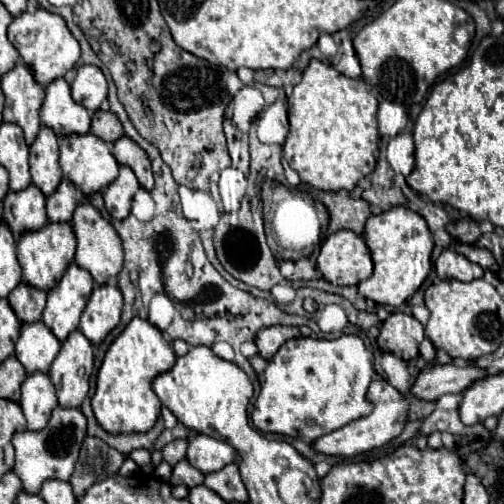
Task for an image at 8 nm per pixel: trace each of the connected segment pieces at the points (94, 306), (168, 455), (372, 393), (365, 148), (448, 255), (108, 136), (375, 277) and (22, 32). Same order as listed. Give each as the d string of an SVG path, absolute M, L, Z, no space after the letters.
M99 284L95 286L83 314L79 330L87 336L87 340L99 344L121 320L123 296L117 286Z
M173 440L173 442L169 442L161 452L163 452L163 460L169 462L171 466L175 466L179 460L185 458L187 440Z
M373 380L371 386L369 386L369 390L367 390L367 400L373 404L373 412L369 416L353 420L351 424L335 430L331 434L325 434L325 436L317 438L311 444L311 448L315 452L325 454L325 456L351 458L355 454L381 448L389 440L397 438L401 434L405 422L407 422L407 400L405 400L405 396L397 388L393 388L389 382L385 382L385 380Z
M311 60L309 66L305 68L303 72L303 78L299 84L293 86L293 92L291 96L287 98L288 112L289 112L289 134L287 134L287 140L283 144L283 158L289 162L289 166L299 174L299 178L307 184L311 184L313 188L319 188L319 190L333 190L333 192L339 192L339 190L347 190L351 192L355 188L355 184L373 172L375 168L375 156L373 152L377 150L377 144L379 144L379 132L377 132L377 98L367 90L367 84L363 80L353 80L353 78L347 78L343 74L339 74L331 64L327 62L321 62L321 60Z
M453 248L441 252L435 262L435 270L439 278L455 278L461 282L471 282L475 278L483 278L483 268L465 256L457 254Z
M97 110L97 112L93 112L91 132L105 142L115 142L123 134L123 128L121 128L119 118L113 112Z
M391 208L387 212L375 214L367 220L363 238L371 250L373 274L359 282L359 294L377 304L401 306L405 304L423 284L432 270L433 236L425 220L409 208Z
M35 8L33 12L25 10L19 16L15 16L13 22L9 24L9 40L19 50L21 58L33 68L35 80L43 86L55 78L65 76L65 72L75 66L81 54L79 42L67 28L65 20L59 14L53 14L45 8Z

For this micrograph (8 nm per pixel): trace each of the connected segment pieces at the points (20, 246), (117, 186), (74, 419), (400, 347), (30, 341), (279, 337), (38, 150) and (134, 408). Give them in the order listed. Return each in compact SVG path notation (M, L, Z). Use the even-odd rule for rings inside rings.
M47 222L39 230L23 232L17 240L17 258L23 268L23 282L41 290L49 290L63 276L69 262L75 256L75 232L69 222Z
M121 164L119 166L119 176L113 180L113 184L109 184L103 190L103 198L105 198L105 208L109 210L109 214L117 220L123 220L129 210L131 210L131 198L139 188L139 180L135 176L135 172Z
M57 406L51 412L47 428L39 432L15 432L13 434L13 446L15 446L15 468L13 472L21 478L23 490L29 494L37 494L41 490L43 480L47 478L59 478L69 480L73 474L73 466L79 456L81 442L87 434L87 420L81 408L61 408Z
M393 312L381 326L377 344L383 352L391 352L403 360L413 360L425 338L425 326L411 314Z
M41 320L33 324L21 324L21 336L15 344L15 356L25 366L27 374L47 372L59 348L61 342Z
M269 326L269 328L261 328L261 332L257 332L255 336L255 344L259 348L259 354L269 360L283 342L287 342L289 338L299 338L301 332L299 328L293 326Z
M41 126L35 142L29 148L29 166L33 184L39 186L45 196L53 194L63 178L63 172L59 166L57 134L51 128Z
M135 316L111 342L97 372L97 386L91 398L97 422L109 434L147 432L155 424L161 410L161 402L151 390L151 380L157 374L169 370L175 364L175 358L177 356L173 352L173 346L165 340L163 332L149 320Z

